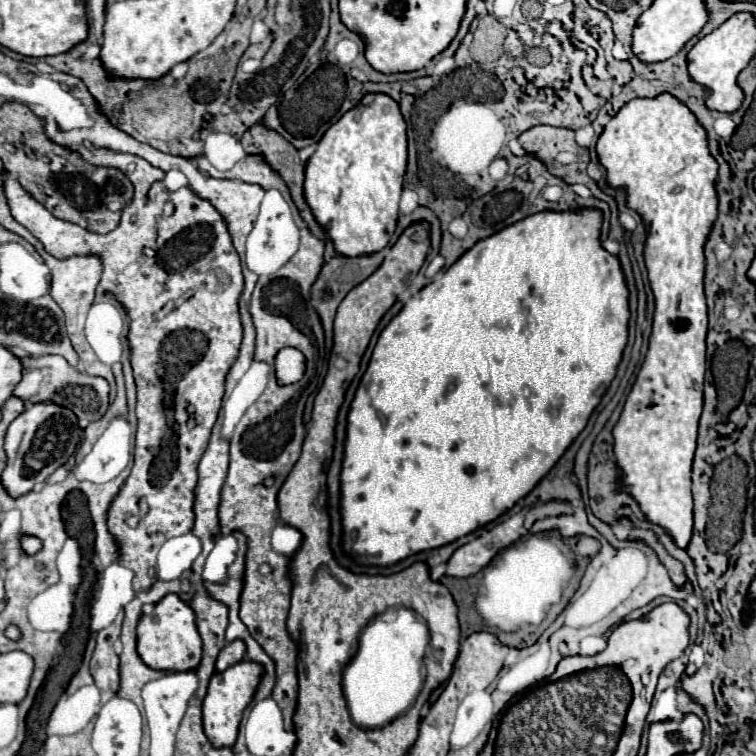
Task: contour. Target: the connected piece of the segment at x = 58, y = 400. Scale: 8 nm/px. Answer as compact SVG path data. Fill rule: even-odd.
M24 356L20 358L20 364L24 366L24 370L22 370L22 380L16 384L16 390L14 390L16 398L32 404L52 402L52 404L66 406L78 416L80 424L94 422L106 414L110 406L108 404L110 386L104 378L82 374L60 356Z

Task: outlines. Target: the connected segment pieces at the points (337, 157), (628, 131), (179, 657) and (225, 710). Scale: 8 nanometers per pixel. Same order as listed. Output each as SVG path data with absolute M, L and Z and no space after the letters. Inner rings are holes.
M366 94L356 108L348 110L326 130L304 170L304 200L310 206L316 222L326 230L328 238L336 246L336 254L358 258L360 254L374 254L390 242L398 222L404 172L406 122L400 114L400 106L386 94Z
M660 94L656 98L634 98L630 100L606 126L604 132L600 134L598 142L596 142L596 154L598 154L598 162L606 168L606 184L612 188L624 188L626 190L626 206L632 208L634 212L640 214L642 222L650 222L648 224L648 238L644 242L644 262L646 262L646 270L648 270L648 280L650 280L650 288L654 292L654 322L652 322L652 334L650 334L650 344L648 344L648 352L646 358L642 362L642 368L636 376L636 382L626 398L626 404L622 408L620 420L612 430L614 436L614 454L616 454L616 466L620 466L620 490L624 490L626 494L632 494L632 498L636 498L640 510L644 512L644 516L664 528L672 540L676 542L678 548L686 548L692 536L692 494L690 494L690 468L692 468L692 458L694 458L694 450L696 450L696 432L698 432L698 420L700 420L700 412L702 412L702 386L704 386L704 370L706 370L706 330L708 330L708 314L706 314L706 298L704 298L704 242L710 234L710 228L718 216L718 196L714 190L714 182L718 178L718 164L716 160L710 156L708 150L708 142L706 142L706 132L704 128L698 124L696 116L674 96L670 94ZM678 318L682 318L686 322L684 328L678 328Z
M176 594L164 596L154 606L152 614L140 618L136 630L136 650L142 662L152 670L166 670L166 672L194 670L202 658L202 640L196 630L192 608Z
M242 660L234 666L230 666L228 670L216 672L212 676L208 694L202 700L202 726L204 726L206 738L212 742L212 746L216 746L216 748L224 748L224 746L232 748L234 746L244 708L250 704L250 700L256 692L256 686L260 682L260 676L262 676L262 666L248 662L248 660Z

